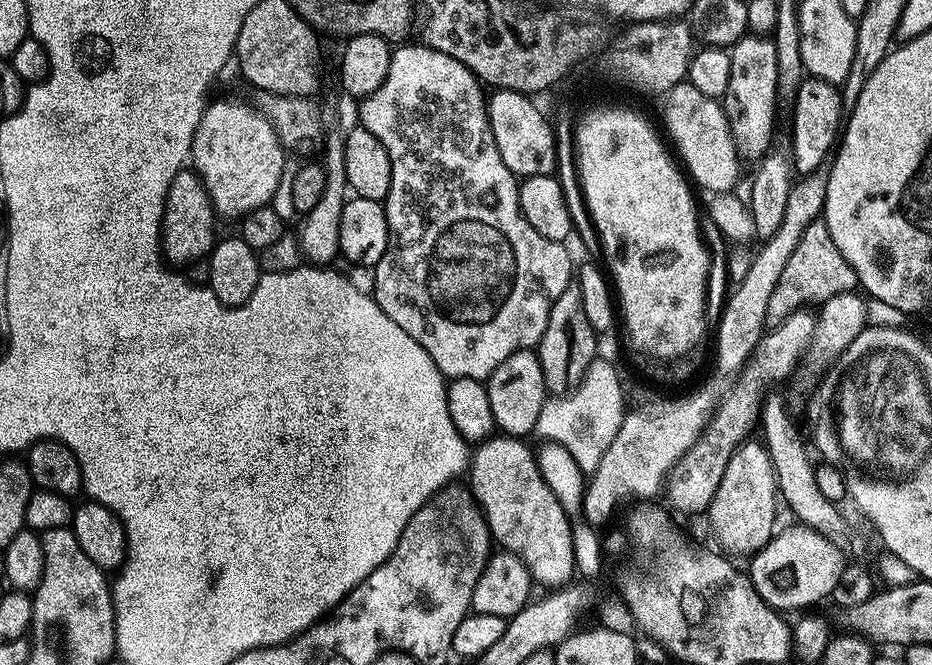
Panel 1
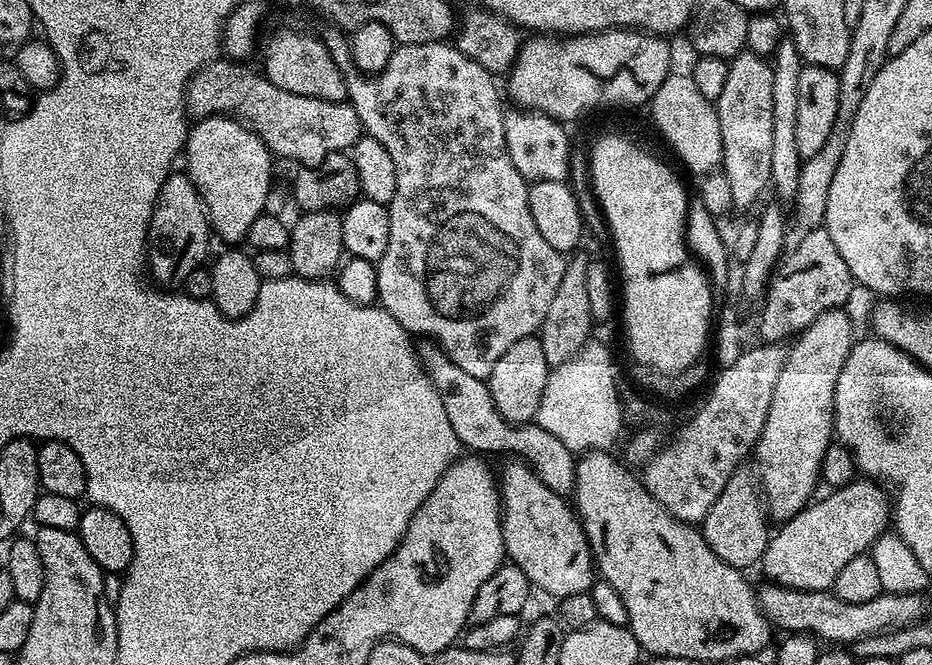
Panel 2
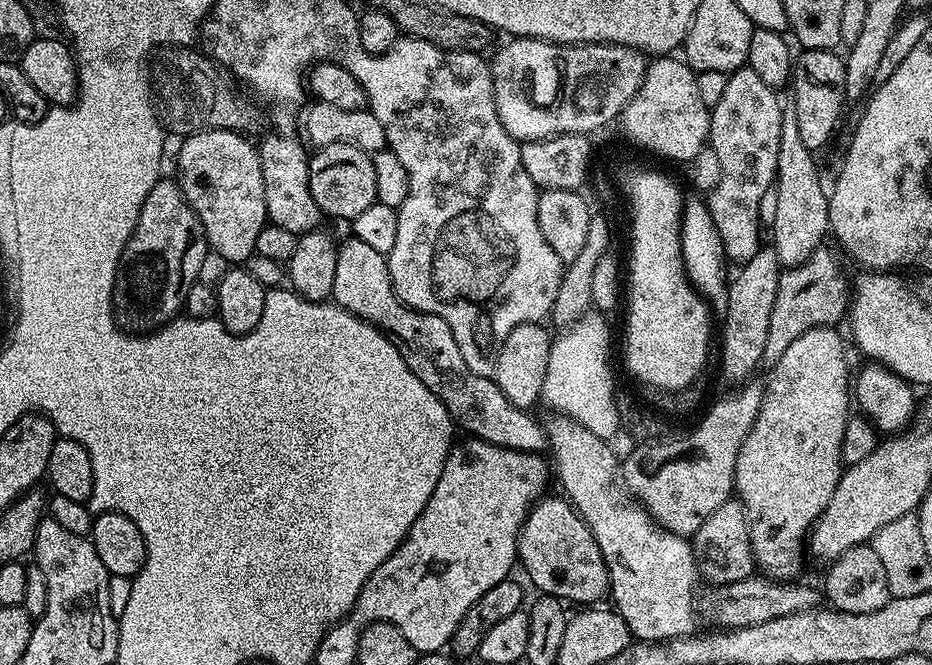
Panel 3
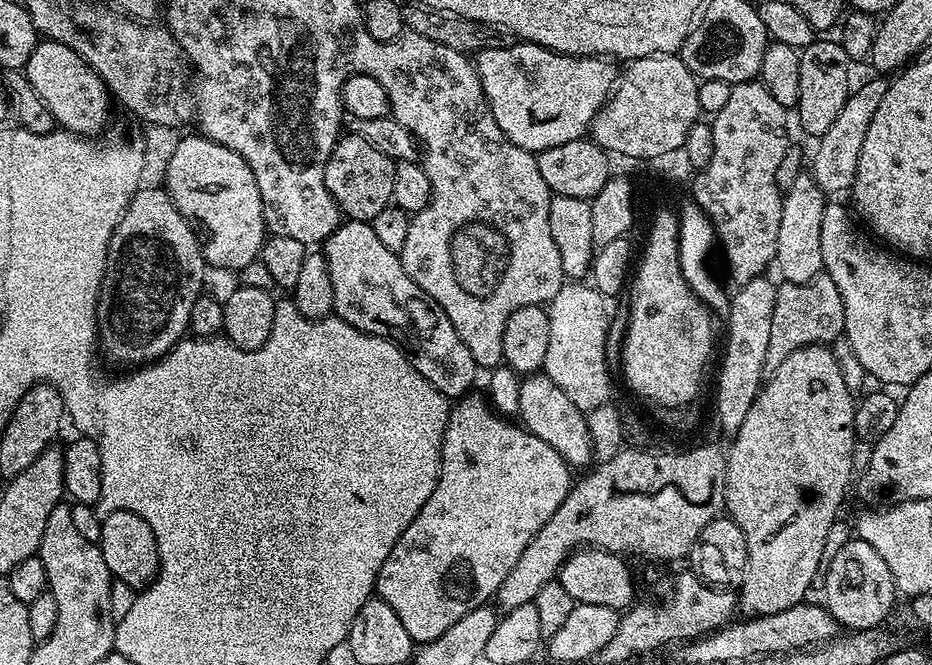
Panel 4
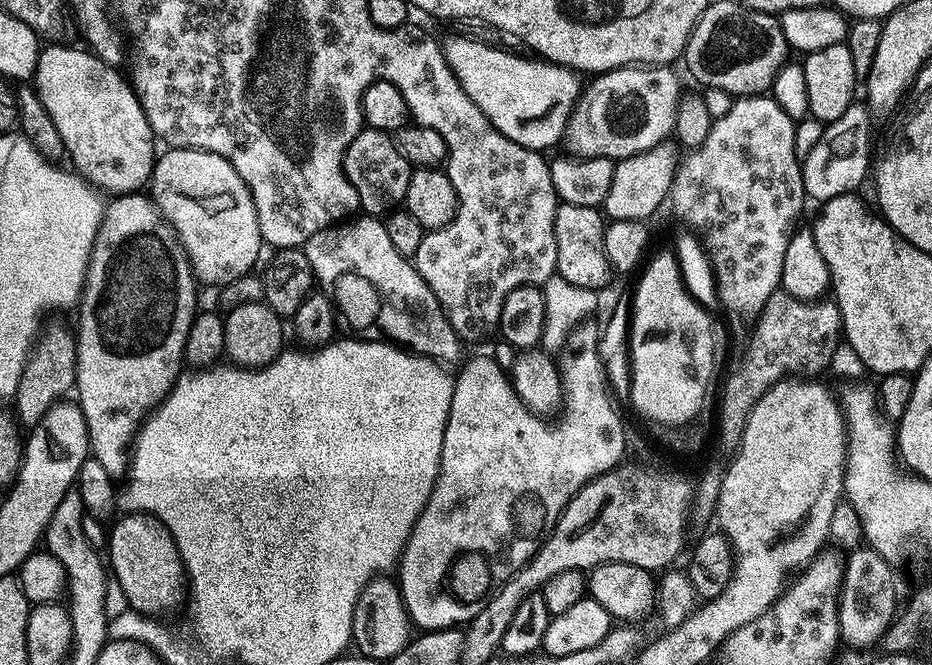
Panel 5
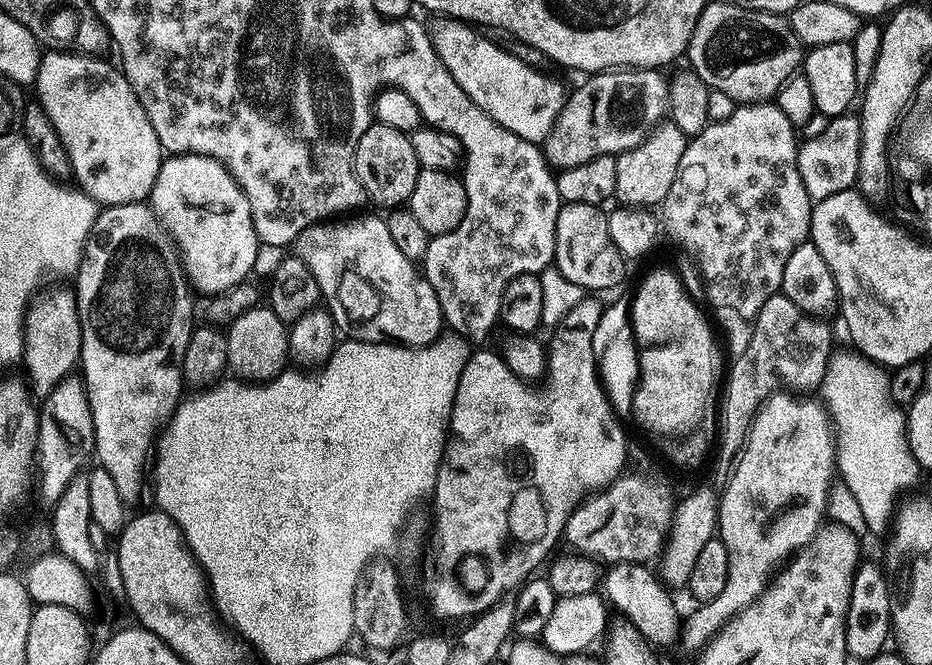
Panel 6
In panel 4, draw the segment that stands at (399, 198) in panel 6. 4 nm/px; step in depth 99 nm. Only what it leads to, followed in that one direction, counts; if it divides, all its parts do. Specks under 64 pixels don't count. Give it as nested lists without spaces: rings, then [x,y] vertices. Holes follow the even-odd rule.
[[[359,134],[341,135],[324,167],[326,190],[349,220],[371,220],[393,203],[394,174],[397,161],[392,160],[378,146]]]

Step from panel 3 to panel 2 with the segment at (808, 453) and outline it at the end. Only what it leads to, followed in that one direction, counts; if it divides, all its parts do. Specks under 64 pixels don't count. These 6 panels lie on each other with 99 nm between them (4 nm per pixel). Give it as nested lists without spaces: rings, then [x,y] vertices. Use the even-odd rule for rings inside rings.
[[[831,308],[806,331],[795,337],[790,344],[792,349],[789,347],[784,357],[782,374],[778,374],[778,386],[774,390],[774,398],[770,398],[766,426],[754,449],[754,457],[760,463],[758,480],[762,485],[762,496],[773,521],[783,522],[797,516],[815,497],[812,495],[816,492],[816,483],[821,483],[824,457],[830,452],[828,443],[833,443],[834,440],[834,390],[838,386],[838,374],[842,374],[842,366],[846,366],[846,358],[854,343],[852,320],[846,313],[847,311]]]

